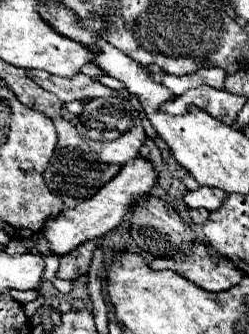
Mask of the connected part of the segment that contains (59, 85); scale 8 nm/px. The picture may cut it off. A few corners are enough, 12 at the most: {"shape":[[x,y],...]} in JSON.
{"shape":[[34,69],[30,77],[64,103],[76,99],[122,97],[96,79],[72,79]]}

